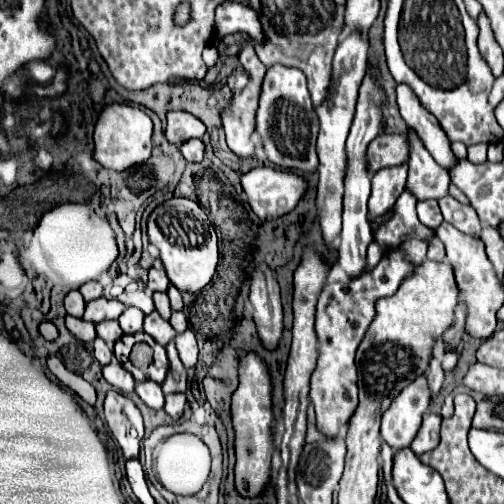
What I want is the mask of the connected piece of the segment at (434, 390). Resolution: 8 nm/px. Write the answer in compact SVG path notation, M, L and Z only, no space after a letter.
M432 360L430 364L430 374L428 374L428 386L430 386L430 400L436 398L436 394L440 392L444 382L444 372L440 366L440 360Z

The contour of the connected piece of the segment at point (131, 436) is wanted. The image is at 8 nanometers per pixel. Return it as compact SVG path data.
M110 390L104 400L104 416L112 436L116 438L124 452L124 458L126 460L138 458L140 442L144 436L144 424L142 414L134 406L134 402L128 396Z

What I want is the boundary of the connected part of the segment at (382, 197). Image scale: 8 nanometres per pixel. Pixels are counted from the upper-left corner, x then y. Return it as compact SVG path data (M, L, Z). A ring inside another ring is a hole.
M398 164L390 168L382 168L372 176L372 194L368 200L368 220L374 222L376 218L388 214L396 202L396 198L406 188L408 164Z

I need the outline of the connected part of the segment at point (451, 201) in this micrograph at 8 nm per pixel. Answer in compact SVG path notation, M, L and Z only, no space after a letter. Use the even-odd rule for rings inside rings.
M452 196L440 198L438 204L440 204L442 216L444 216L446 222L450 222L462 234L468 234L468 236L474 236L474 238L480 236L480 220L478 220L478 214L476 214L476 210L472 206L460 204Z

